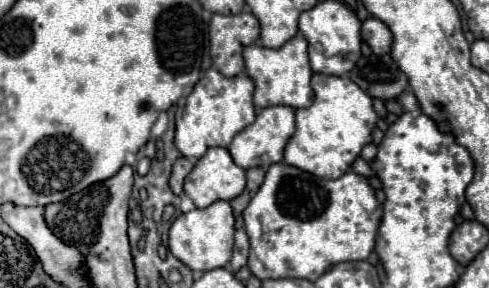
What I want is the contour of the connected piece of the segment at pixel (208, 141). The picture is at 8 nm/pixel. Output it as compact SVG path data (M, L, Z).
M208 68L196 82L190 96L176 110L176 148L182 156L198 160L212 146L228 146L232 138L254 122L254 82L246 76L226 78L216 68Z

